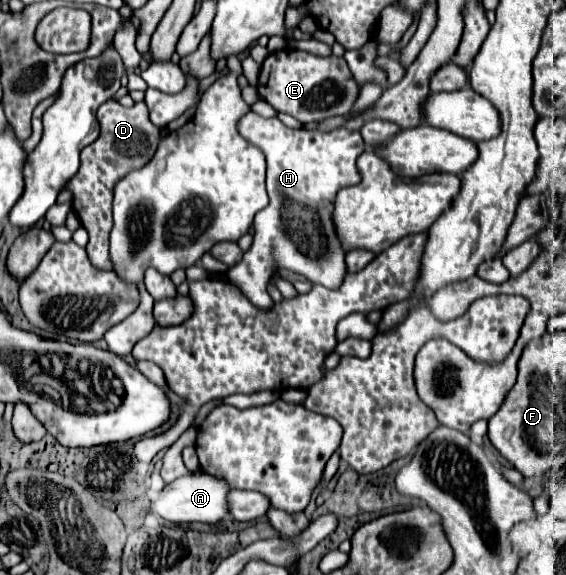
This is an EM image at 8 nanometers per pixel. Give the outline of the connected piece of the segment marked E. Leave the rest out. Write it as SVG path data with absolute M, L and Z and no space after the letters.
M277 50L271 52L261 64L259 96L269 102L277 112L285 112L297 118L301 124L319 122L329 116L343 116L351 110L359 96L359 86L355 84L351 70L343 58L337 56L315 56L303 50Z

